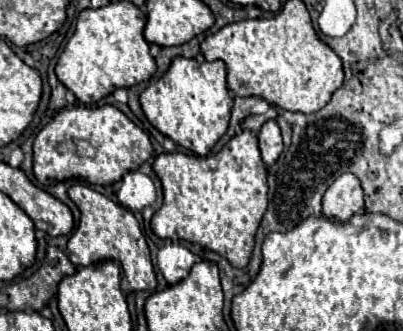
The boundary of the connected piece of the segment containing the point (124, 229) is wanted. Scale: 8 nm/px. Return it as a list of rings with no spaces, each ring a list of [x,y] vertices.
[[[74,184],[68,190],[68,196],[80,210],[80,224],[68,240],[70,262],[74,266],[90,266],[90,262],[98,262],[98,260],[118,260],[124,272],[122,274],[124,292],[154,290],[156,274],[154,274],[154,266],[150,260],[150,250],[148,250],[148,244],[140,232],[140,226],[134,214],[84,184]]]

